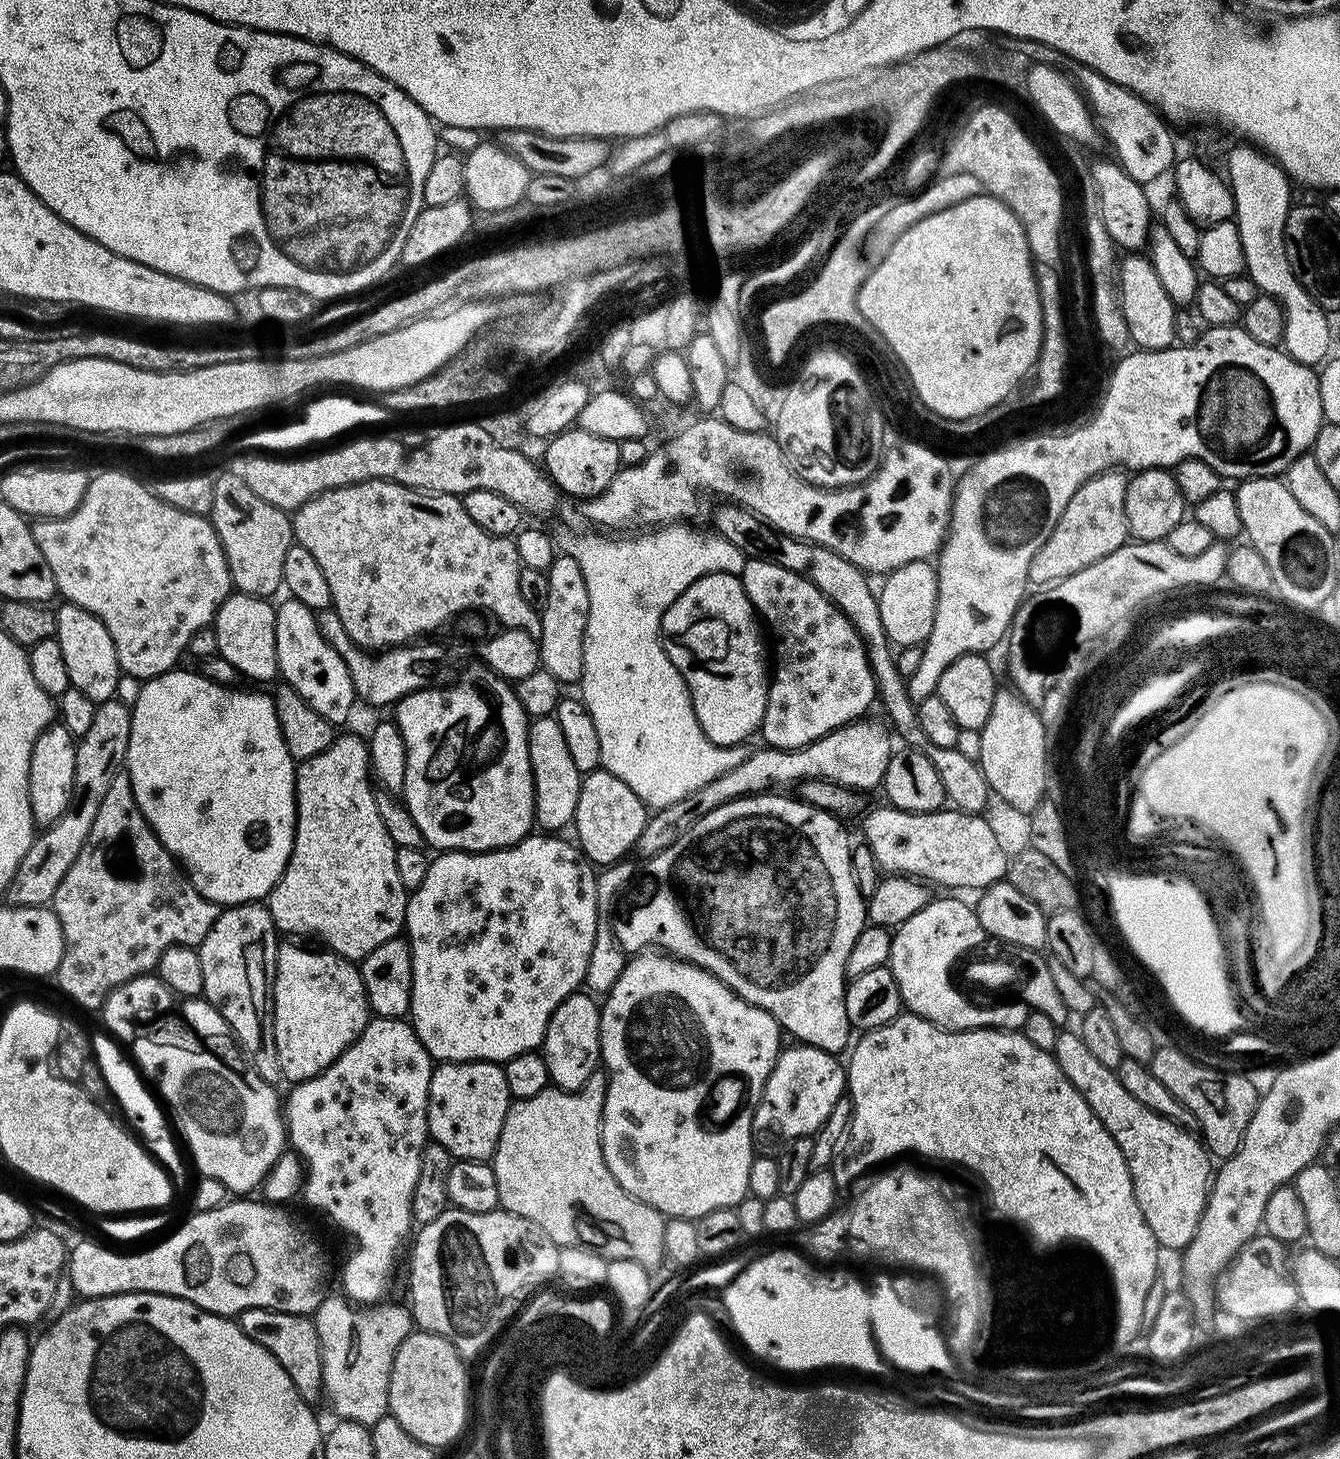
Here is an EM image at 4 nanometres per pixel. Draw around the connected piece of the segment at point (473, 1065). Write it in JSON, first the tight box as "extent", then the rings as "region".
{"extent":[428,1060,512,1161],"region":[[[488,1060],[437,1063],[432,1069],[428,1091],[428,1135],[435,1143],[446,1146],[456,1160],[491,1161],[512,1101],[501,1065]]]}

